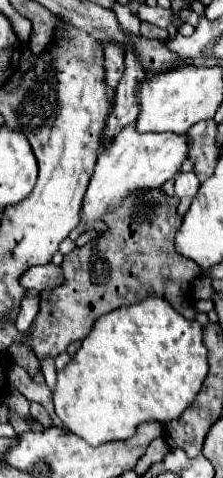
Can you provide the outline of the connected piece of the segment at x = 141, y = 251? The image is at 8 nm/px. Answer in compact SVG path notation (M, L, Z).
M152 188L152 190L136 190L134 194L126 196L118 208L110 208L102 218L104 224L108 226L108 230L102 232L98 238L94 238L84 248L80 248L80 250L76 248L74 252L64 256L64 262L62 262L64 282L60 286L56 286L52 290L44 290L40 294L40 312L36 314L36 318L30 326L30 330L32 330L30 338L22 340L22 344L28 344L40 360L46 356L58 356L60 352L64 352L68 348L68 344L72 340L84 338L100 316L104 316L116 308L122 308L122 306L138 304L148 296L166 298L176 312L180 312L188 320L194 320L198 312L196 312L188 292L190 292L190 282L196 276L200 276L200 268L174 250L174 234L182 222L182 218L178 216L178 210L176 210L178 202L180 202L178 196L168 196L160 188Z

